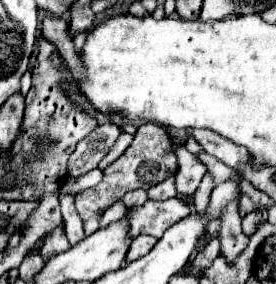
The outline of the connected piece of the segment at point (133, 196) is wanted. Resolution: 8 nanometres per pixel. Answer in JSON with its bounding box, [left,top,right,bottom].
[119,189,148,208]

